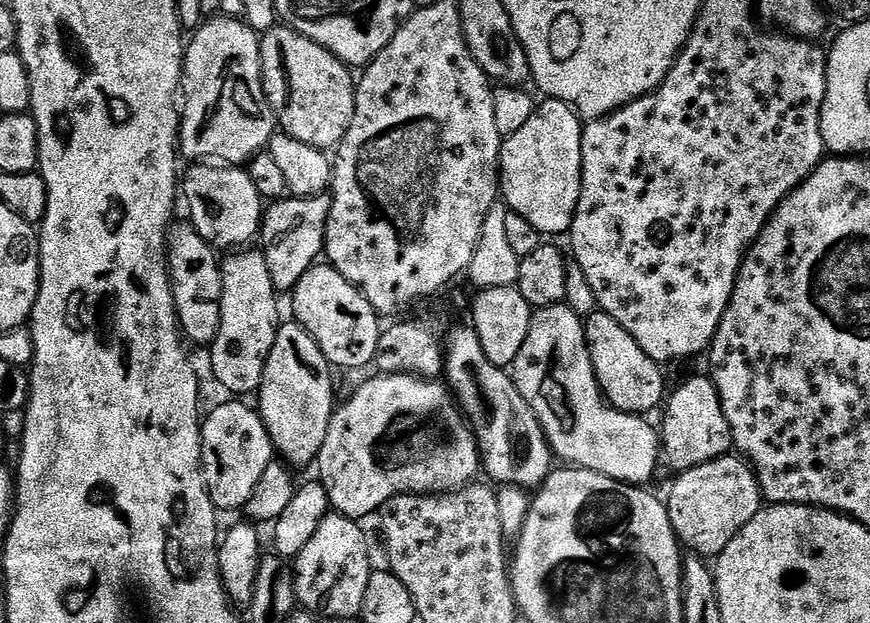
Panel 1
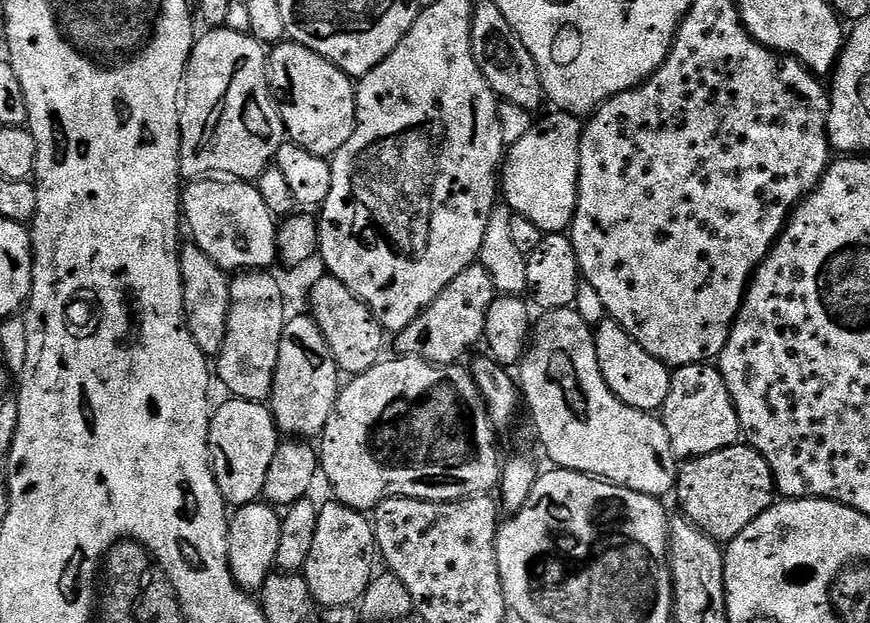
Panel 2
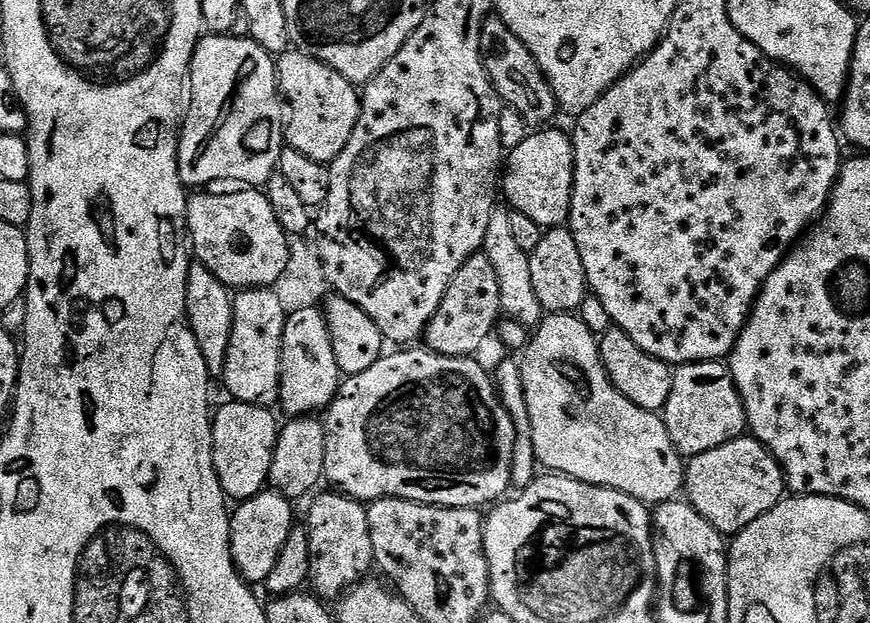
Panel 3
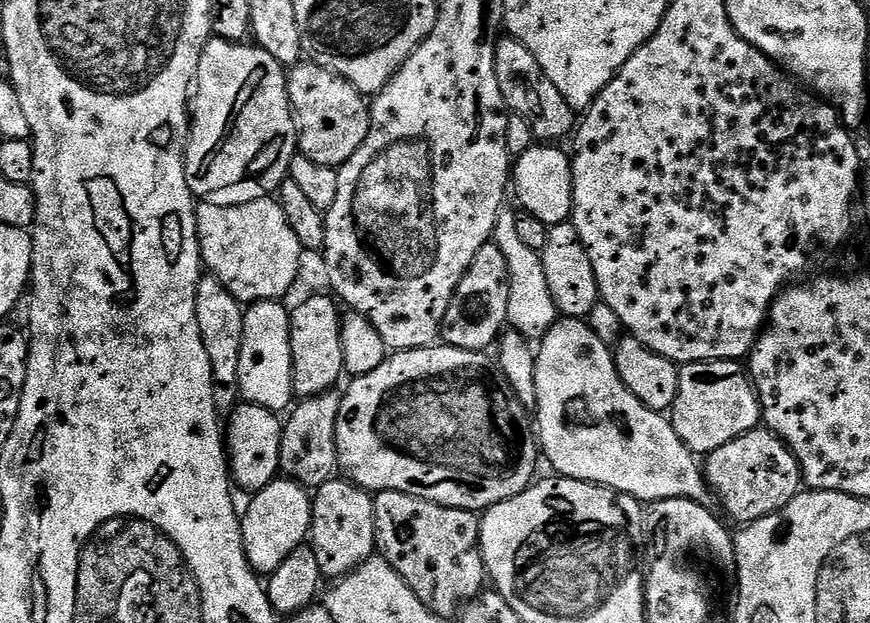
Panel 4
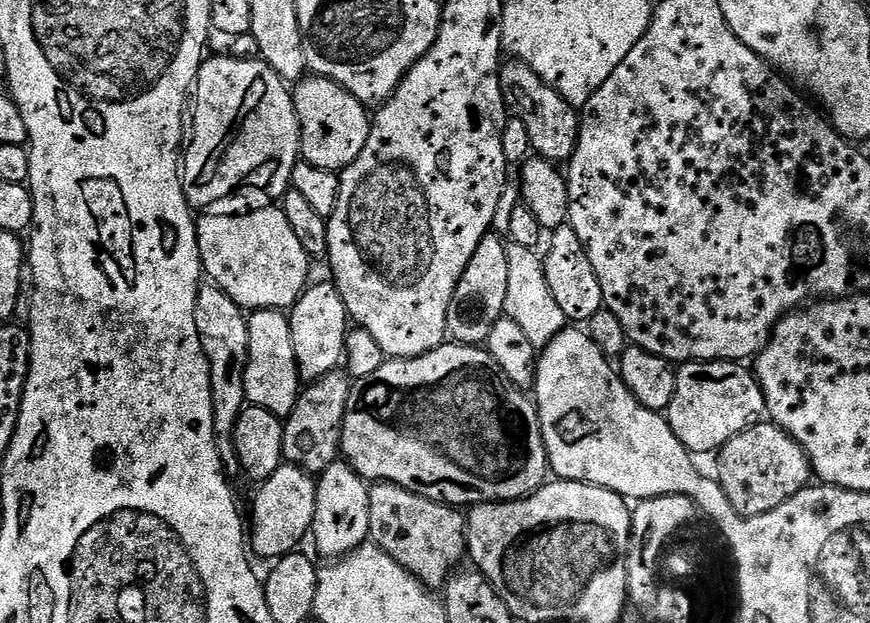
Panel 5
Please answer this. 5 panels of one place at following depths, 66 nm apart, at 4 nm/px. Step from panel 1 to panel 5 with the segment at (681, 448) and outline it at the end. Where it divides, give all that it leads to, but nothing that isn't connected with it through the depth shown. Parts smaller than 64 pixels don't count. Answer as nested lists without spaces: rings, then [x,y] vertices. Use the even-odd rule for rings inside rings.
[[[694,360],[676,368],[676,389],[674,398],[666,410],[666,419],[676,437],[689,452],[719,453],[721,446],[730,442],[730,438],[742,434],[742,430],[746,430],[752,424],[761,423],[765,415],[764,395],[755,375],[749,369],[747,372],[744,367],[743,363],[735,360]]]

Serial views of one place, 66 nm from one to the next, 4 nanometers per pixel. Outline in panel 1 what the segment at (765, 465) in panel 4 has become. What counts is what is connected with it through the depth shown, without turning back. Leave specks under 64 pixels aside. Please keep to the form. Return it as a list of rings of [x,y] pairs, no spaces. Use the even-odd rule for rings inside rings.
[[[739,454],[719,456],[702,466],[694,466],[690,470],[679,473],[675,477],[672,489],[666,495],[668,513],[670,514],[670,526],[674,530],[677,540],[685,549],[701,558],[715,558],[730,546],[730,542],[762,510],[765,503],[764,495],[760,492],[760,483],[752,465]]]

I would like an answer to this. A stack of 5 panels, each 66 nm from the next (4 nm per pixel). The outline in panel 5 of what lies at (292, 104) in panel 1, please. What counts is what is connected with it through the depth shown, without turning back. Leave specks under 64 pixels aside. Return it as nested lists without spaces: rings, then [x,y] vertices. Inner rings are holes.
[[[308,74],[295,85],[292,101],[300,123],[300,156],[307,163],[339,173],[362,154],[372,121],[369,109],[354,94],[325,76]]]

